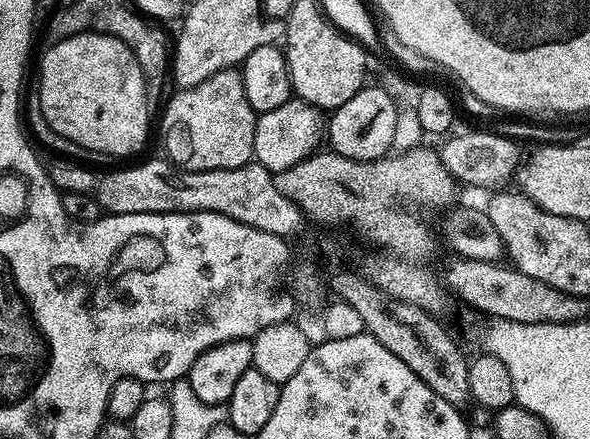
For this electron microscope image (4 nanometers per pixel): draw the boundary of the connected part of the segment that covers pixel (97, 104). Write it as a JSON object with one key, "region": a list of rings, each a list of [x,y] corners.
{"region":[[[87,33],[54,42],[41,58],[41,75],[37,78],[36,105],[59,136],[67,136],[74,147],[94,150],[97,154],[110,154],[125,158],[137,154],[149,138],[149,105],[151,99],[145,89],[145,77],[136,56],[123,44],[123,40],[109,34]]]}

